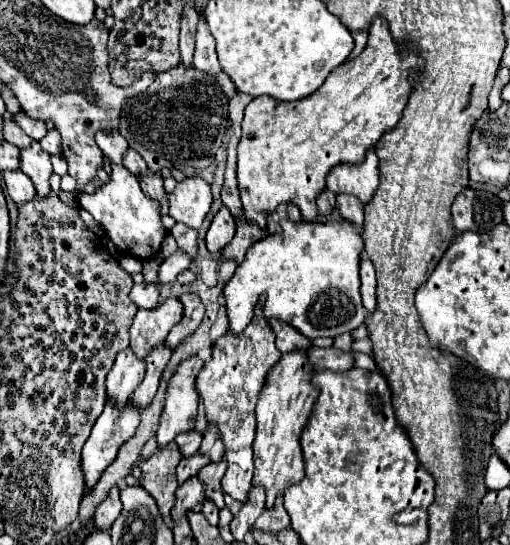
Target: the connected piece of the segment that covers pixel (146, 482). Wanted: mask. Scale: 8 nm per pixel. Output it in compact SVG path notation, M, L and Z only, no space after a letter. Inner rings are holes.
M170 442L164 448L156 448L156 452L142 462L142 474L138 478L140 486L156 500L162 520L168 528L174 526L170 510L174 504L174 492L178 488L176 466L180 460L180 448L174 442Z

